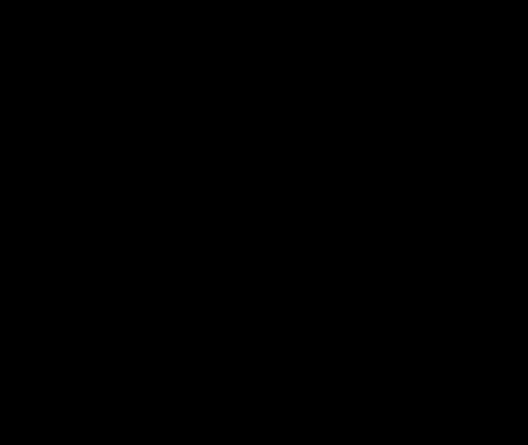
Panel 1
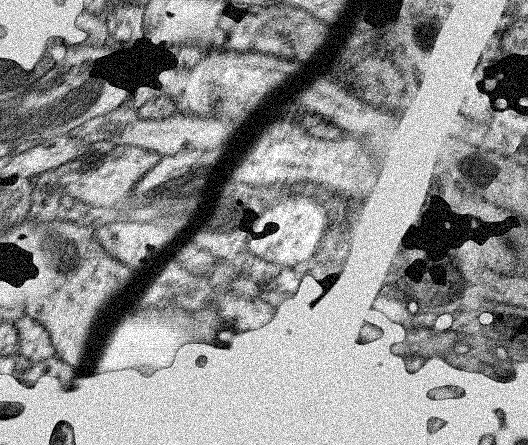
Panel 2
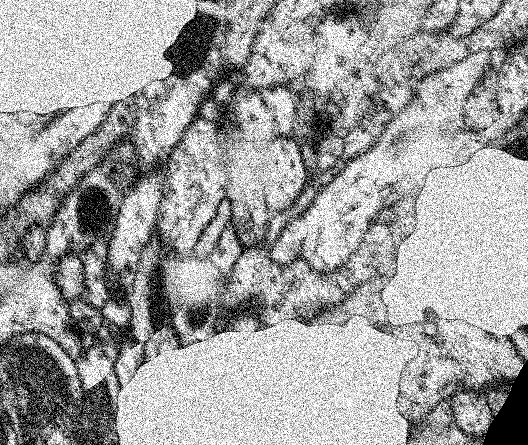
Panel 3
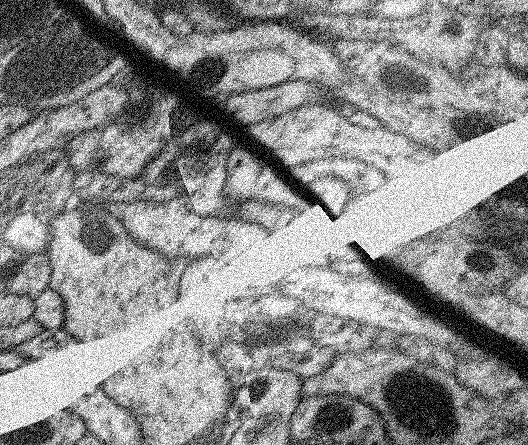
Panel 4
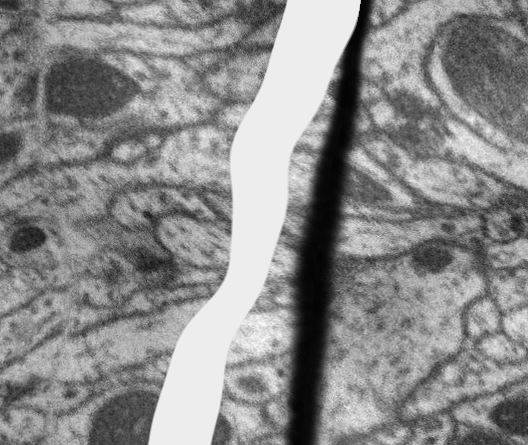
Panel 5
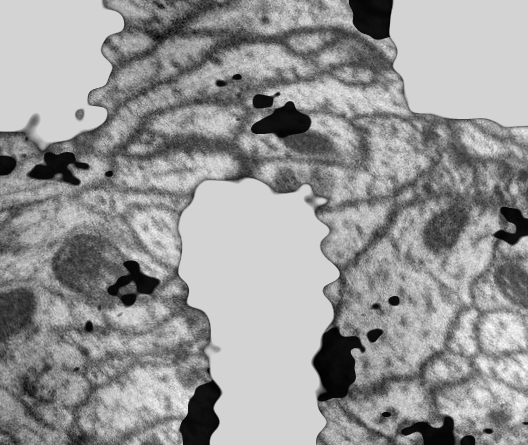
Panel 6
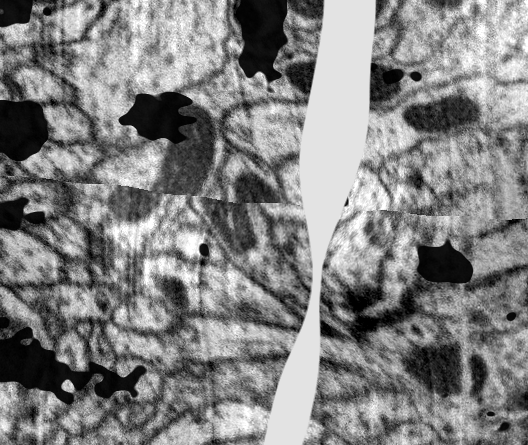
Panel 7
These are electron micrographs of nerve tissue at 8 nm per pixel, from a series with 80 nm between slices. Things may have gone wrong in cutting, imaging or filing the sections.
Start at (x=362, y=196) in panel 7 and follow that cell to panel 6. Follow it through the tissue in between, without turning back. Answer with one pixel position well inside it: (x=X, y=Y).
(x=164, y=233)

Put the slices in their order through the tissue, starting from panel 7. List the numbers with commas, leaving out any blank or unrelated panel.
7, 3, 5, 4, 2, 6

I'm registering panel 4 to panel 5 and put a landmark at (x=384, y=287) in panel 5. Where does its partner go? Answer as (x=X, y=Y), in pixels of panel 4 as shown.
(x=133, y=280)

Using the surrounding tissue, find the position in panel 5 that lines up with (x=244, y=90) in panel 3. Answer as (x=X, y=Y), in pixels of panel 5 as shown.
(x=117, y=173)

